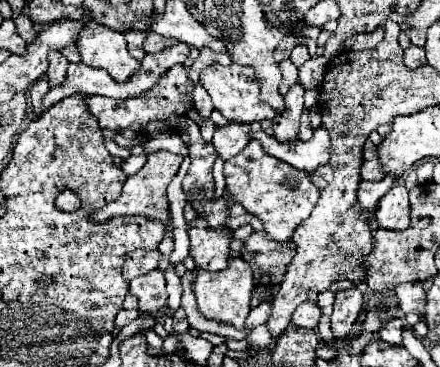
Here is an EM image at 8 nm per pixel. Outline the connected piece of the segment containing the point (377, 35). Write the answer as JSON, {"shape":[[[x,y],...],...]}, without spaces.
{"shape":[[[387,18],[384,19],[377,27],[377,29],[371,33],[361,33],[347,38],[345,41],[346,49],[362,51],[375,47],[380,43],[380,41],[383,40],[383,34],[381,34],[381,32],[385,27],[387,20]]]}

